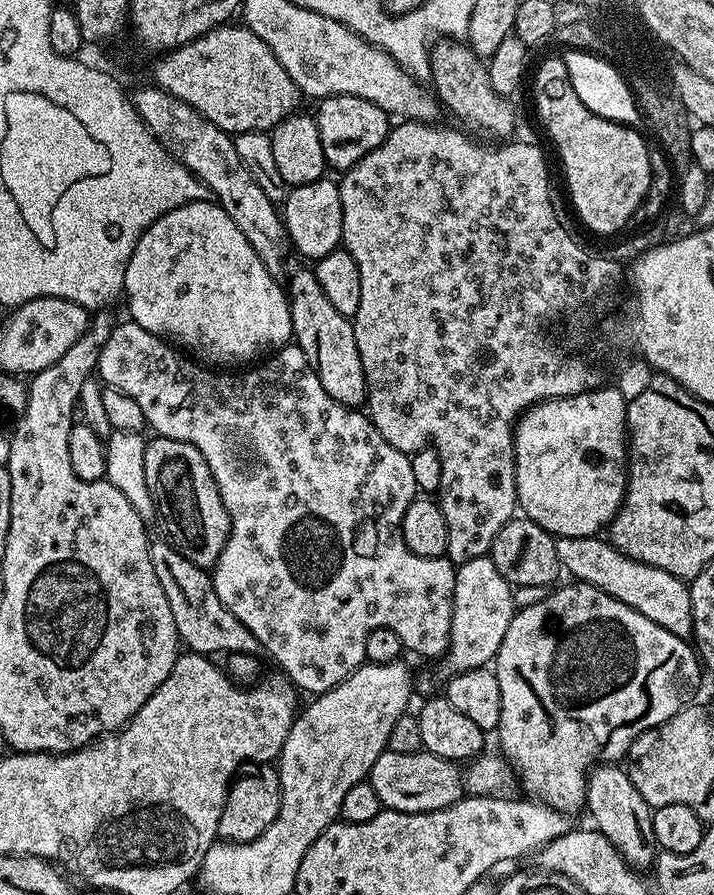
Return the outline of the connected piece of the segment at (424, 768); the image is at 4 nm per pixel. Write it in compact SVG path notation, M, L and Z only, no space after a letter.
M423 750L414 754L384 751L381 756L376 757L374 766L368 772L367 783L374 786L374 794L378 794L381 805L394 812L437 812L457 804L466 795L466 776L461 765L455 760L438 758Z

